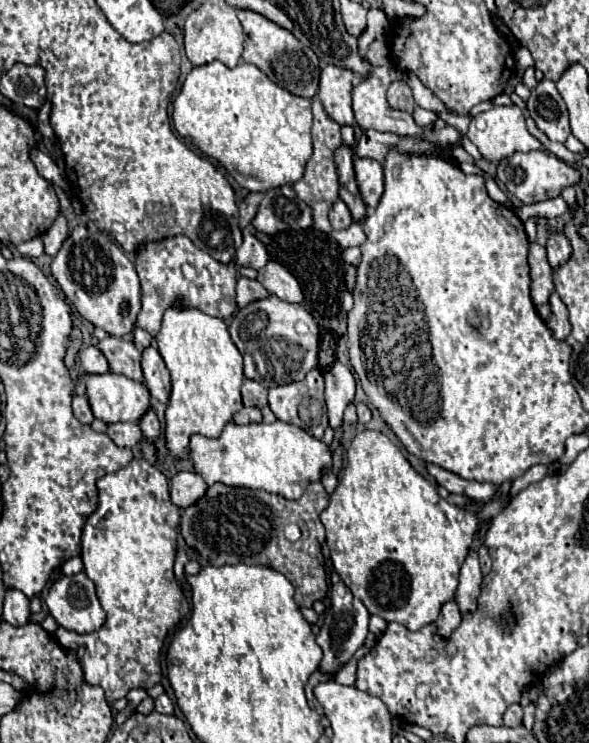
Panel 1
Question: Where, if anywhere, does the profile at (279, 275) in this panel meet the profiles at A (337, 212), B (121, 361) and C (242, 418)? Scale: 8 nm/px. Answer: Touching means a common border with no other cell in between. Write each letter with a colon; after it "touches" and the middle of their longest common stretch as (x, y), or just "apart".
A: apart
B: apart
C: apart

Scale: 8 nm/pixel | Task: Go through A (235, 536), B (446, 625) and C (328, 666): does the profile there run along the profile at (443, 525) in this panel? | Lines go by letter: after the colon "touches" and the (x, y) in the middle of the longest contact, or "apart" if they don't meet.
A: touches (322, 521)
B: touches (441, 608)
C: touches (355, 596)

